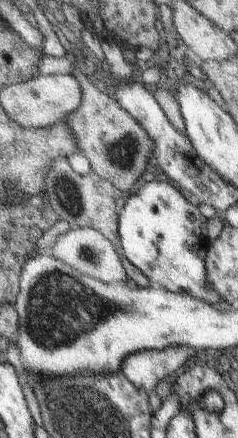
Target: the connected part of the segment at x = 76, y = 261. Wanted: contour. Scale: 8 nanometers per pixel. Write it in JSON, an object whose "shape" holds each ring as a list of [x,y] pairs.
{"shape":[[[72,227],[65,235],[62,235],[55,244],[56,258],[67,262],[70,266],[81,270],[88,276],[96,277],[107,283],[123,283],[130,280],[129,270],[125,265],[124,253],[120,247],[97,228]]]}

